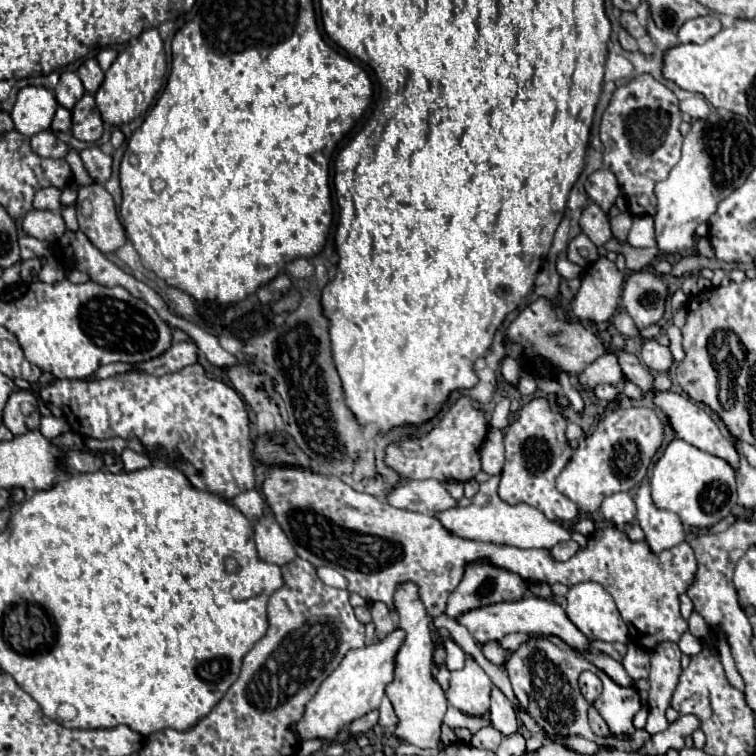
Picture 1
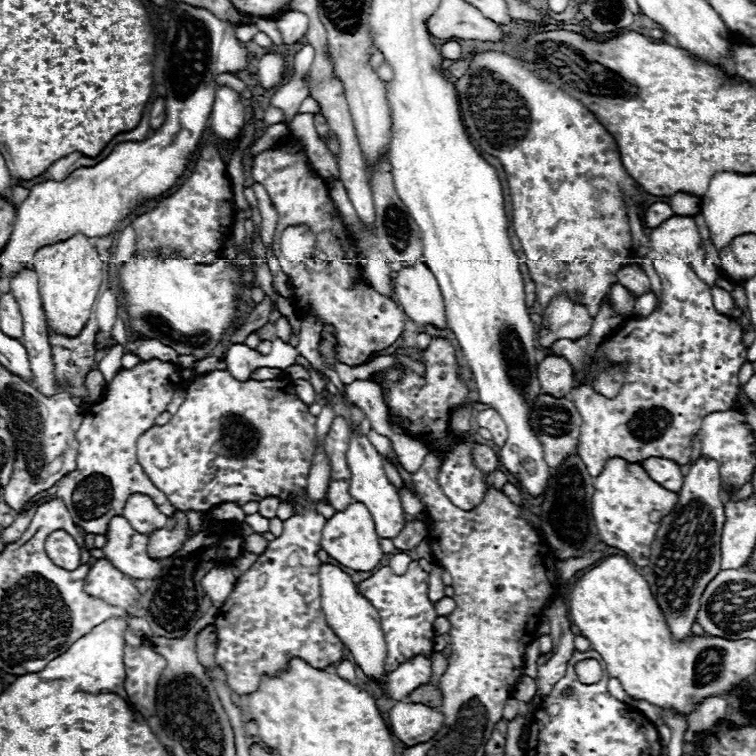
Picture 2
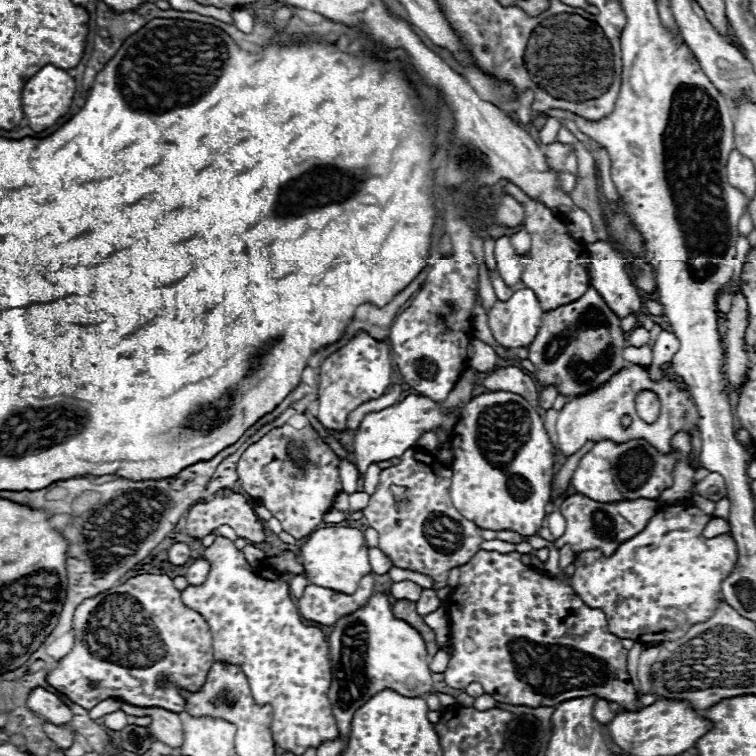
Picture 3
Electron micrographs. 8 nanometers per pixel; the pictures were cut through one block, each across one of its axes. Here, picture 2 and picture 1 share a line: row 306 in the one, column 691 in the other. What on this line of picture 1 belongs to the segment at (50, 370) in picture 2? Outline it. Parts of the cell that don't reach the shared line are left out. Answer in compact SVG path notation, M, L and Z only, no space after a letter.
M710 14L710 16L700 16L694 20L688 20L680 30L678 38L680 42L692 42L692 44L704 44L712 36L720 32L720 20Z

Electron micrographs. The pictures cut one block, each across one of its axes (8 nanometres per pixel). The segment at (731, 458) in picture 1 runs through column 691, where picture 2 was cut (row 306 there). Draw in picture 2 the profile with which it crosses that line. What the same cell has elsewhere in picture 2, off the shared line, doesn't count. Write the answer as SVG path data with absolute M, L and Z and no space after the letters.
M416 262L396 274L392 298L412 322L434 324L438 328L446 326L440 286L422 262Z

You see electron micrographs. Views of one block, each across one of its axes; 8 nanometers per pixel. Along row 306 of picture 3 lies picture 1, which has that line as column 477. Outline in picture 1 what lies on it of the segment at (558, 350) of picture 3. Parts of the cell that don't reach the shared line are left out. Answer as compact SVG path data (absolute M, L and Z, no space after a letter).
M486 558L468 562L464 566L464 576L458 584L458 588L448 596L448 604L446 604L446 616L448 618L458 618L474 608L484 608L496 602L508 602L508 600L520 600L528 590L528 584L514 572L498 568L494 564L490 564Z

